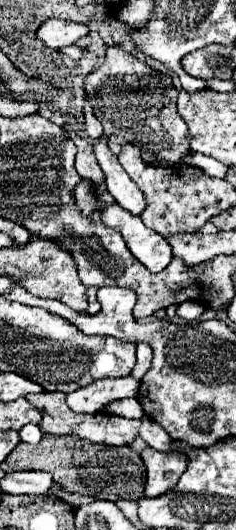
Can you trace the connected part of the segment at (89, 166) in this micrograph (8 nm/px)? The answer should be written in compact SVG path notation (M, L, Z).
M64 124L64 130L70 134L72 142L74 142L76 148L78 148L78 154L76 154L76 172L78 172L82 178L86 178L86 180L90 180L90 182L94 182L94 184L102 184L104 172L100 170L100 166L98 166L98 162L96 162L96 156L94 156L94 150L92 150L92 146L88 144L88 140L86 140L86 138L80 138L70 124Z

